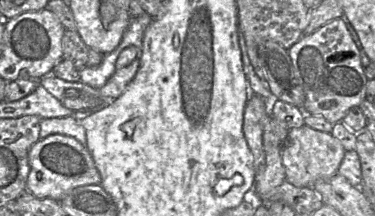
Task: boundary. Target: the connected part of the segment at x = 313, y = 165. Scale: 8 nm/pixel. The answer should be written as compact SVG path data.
M307 125L290 129L282 148L282 163L286 181L295 187L311 187L321 179L328 179L338 173L346 150L331 133L312 129Z

